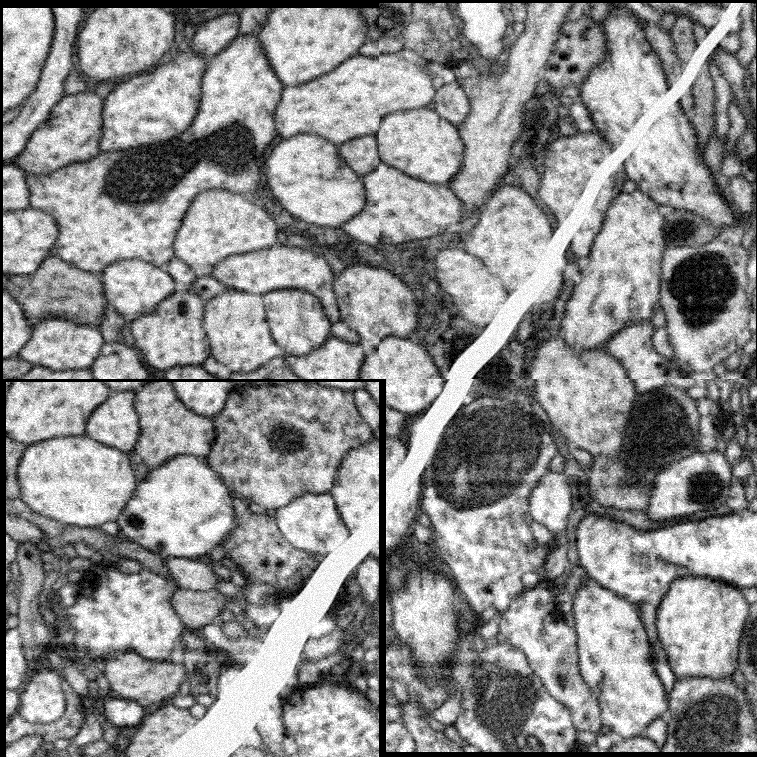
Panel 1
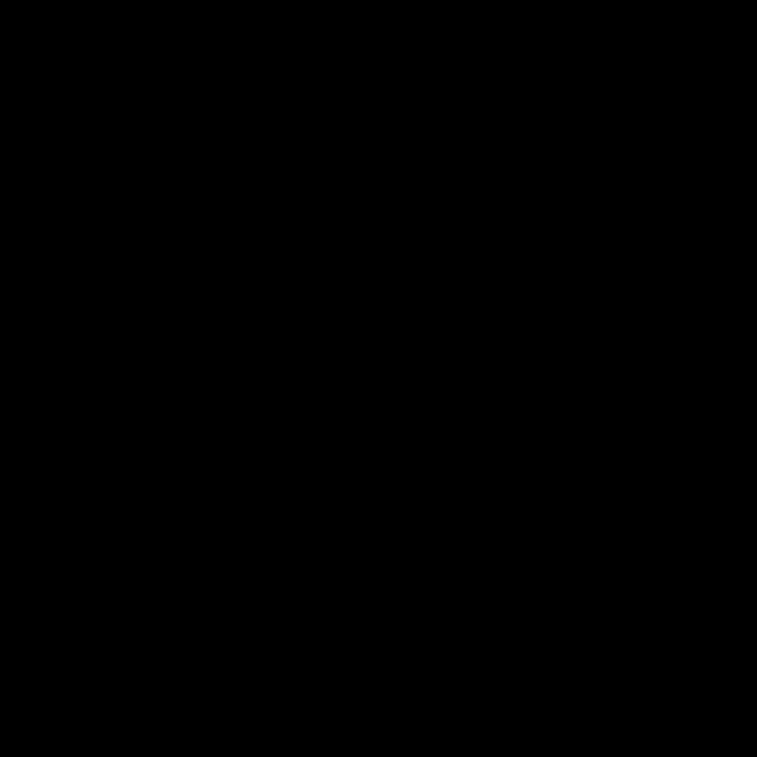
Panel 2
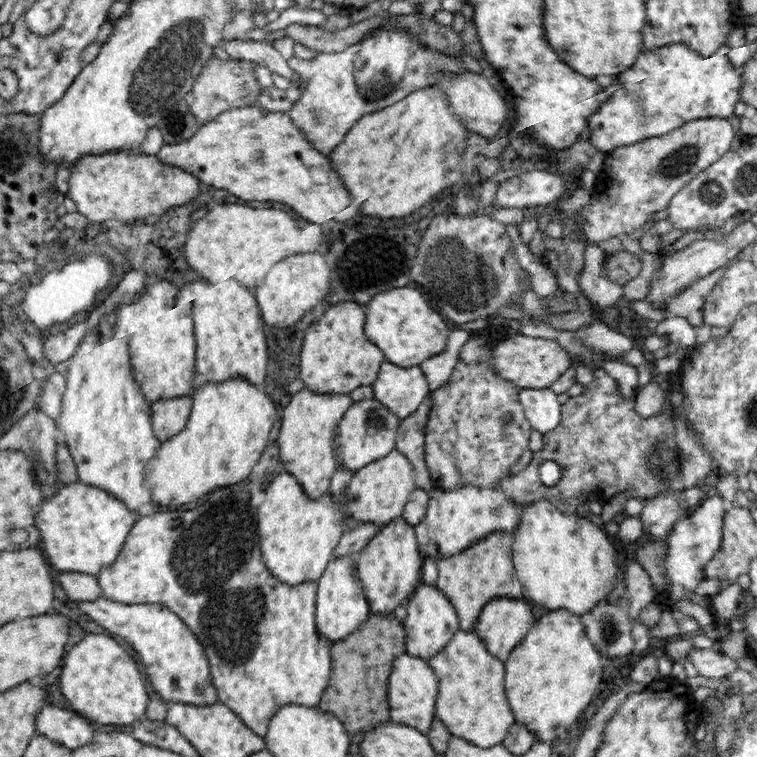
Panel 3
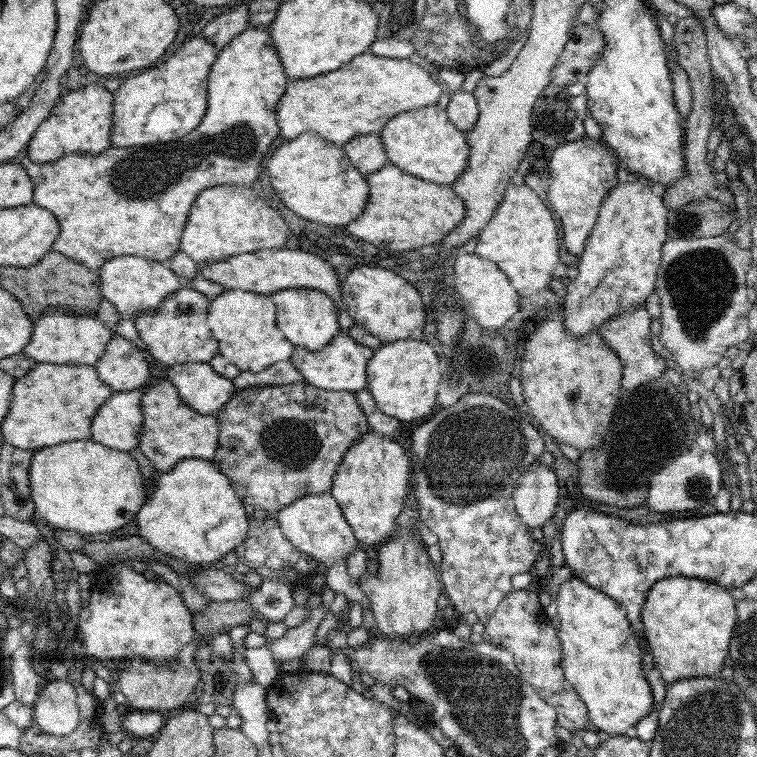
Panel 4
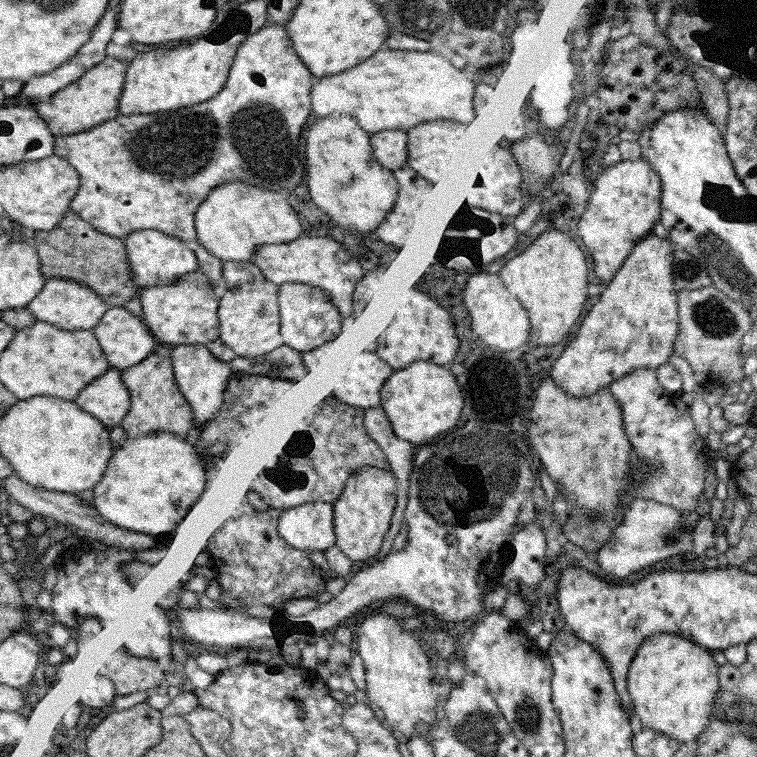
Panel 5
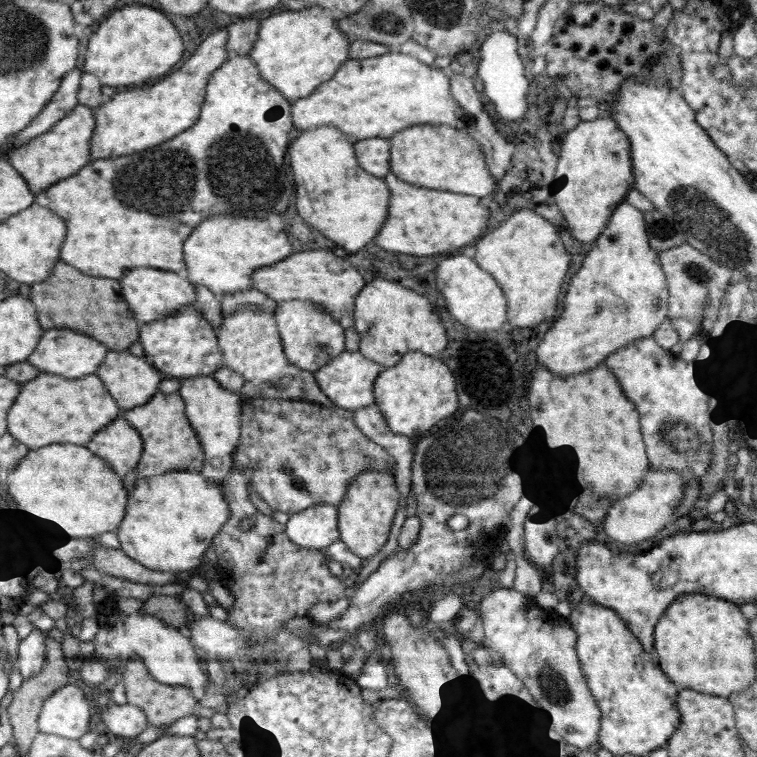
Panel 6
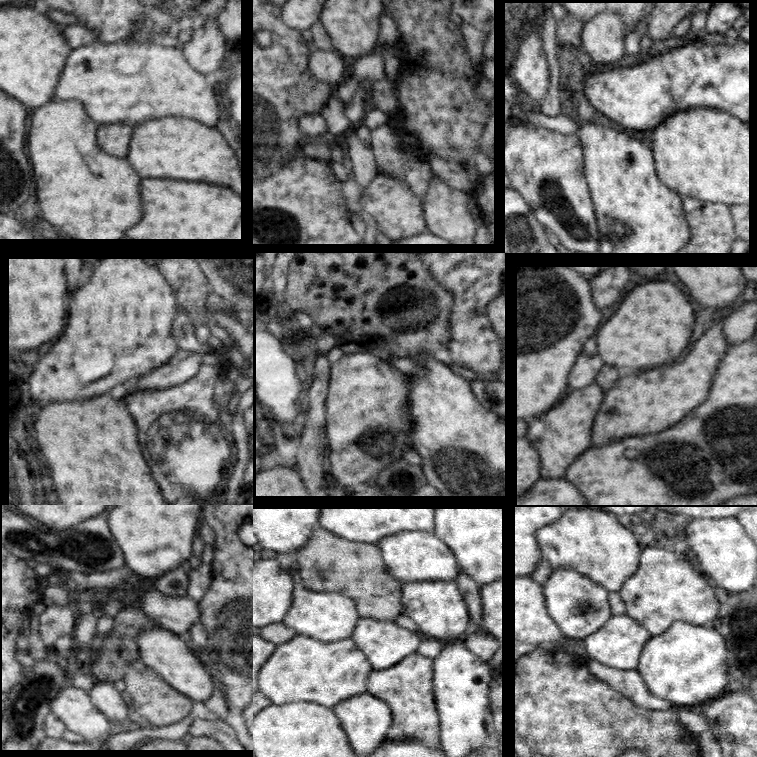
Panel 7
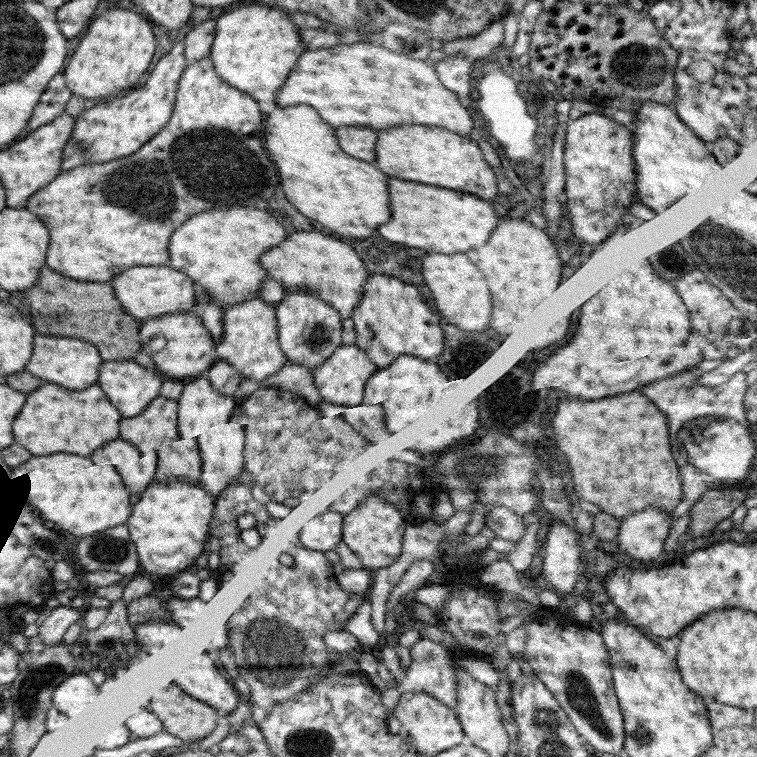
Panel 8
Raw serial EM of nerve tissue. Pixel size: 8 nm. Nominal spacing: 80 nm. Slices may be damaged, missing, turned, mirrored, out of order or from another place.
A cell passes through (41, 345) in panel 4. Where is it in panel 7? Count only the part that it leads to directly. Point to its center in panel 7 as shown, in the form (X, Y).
(331, 617)

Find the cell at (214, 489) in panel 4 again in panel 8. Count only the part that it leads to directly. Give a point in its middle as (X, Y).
(171, 521)

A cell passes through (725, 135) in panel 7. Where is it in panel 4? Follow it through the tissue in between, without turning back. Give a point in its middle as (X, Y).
(689, 624)

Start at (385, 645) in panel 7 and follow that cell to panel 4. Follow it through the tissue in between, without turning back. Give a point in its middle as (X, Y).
(125, 367)

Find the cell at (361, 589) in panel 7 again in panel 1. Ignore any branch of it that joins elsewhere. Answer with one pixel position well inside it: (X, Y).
(57, 292)

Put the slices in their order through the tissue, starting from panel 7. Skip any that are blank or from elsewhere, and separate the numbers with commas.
7, 8, 3, 6, 5, 1, 4

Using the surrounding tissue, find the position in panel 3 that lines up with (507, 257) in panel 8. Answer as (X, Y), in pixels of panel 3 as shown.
(230, 256)

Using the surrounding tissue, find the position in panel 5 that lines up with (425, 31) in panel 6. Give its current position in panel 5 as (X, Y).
(459, 32)

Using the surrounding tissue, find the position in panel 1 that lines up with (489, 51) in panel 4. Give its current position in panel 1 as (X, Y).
(480, 48)

